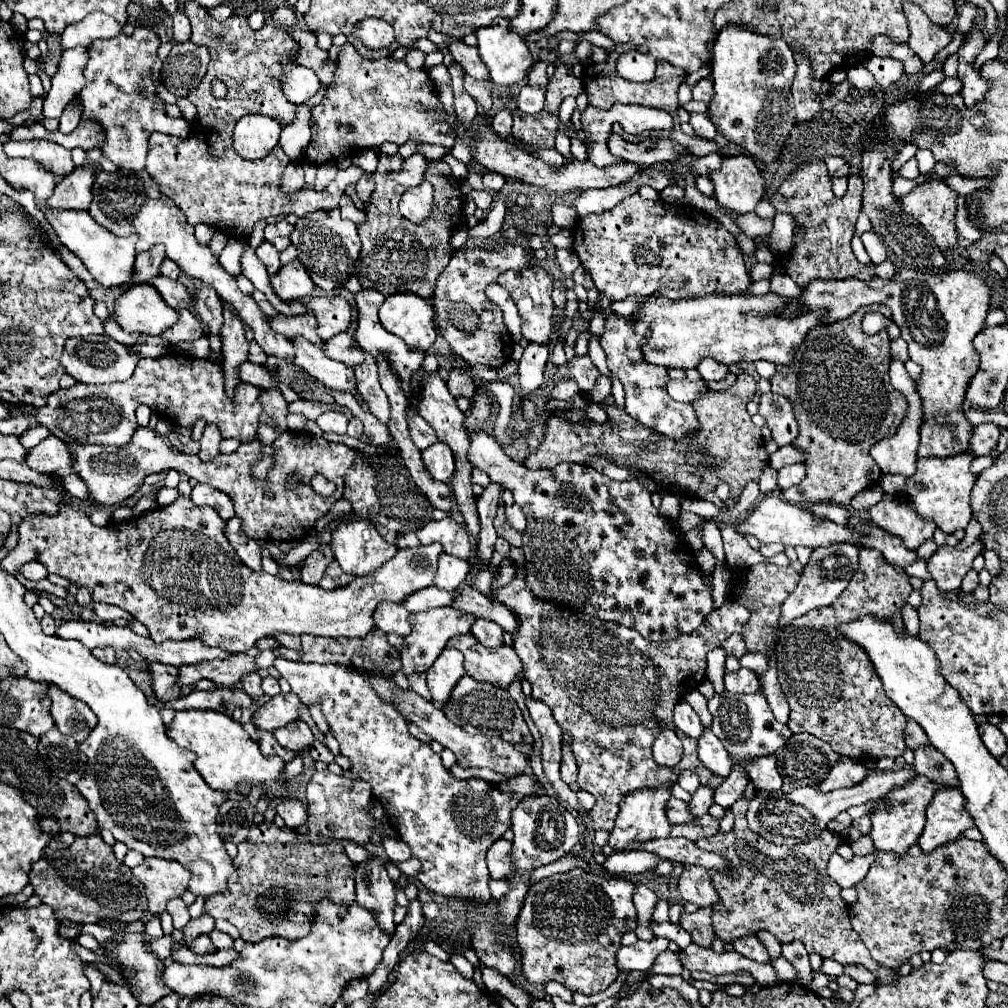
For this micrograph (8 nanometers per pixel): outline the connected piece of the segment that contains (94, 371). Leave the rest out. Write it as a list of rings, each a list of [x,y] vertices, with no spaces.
[[[78,336],[70,338],[64,346],[62,354],[62,366],[70,376],[74,376],[78,382],[86,384],[106,384],[106,382],[124,382],[132,376],[140,356],[132,352],[126,344],[120,344],[112,340],[110,336]]]

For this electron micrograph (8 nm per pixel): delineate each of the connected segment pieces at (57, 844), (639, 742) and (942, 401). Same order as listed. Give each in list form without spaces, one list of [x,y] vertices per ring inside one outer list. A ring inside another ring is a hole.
[[[100,834],[78,836],[70,846],[54,838],[40,860],[30,870],[30,886],[34,894],[48,904],[60,922],[72,920],[76,924],[100,922],[104,918],[116,918],[120,922],[134,922],[148,910],[146,888],[132,876],[132,870],[114,856],[110,844]]]
[[[520,566],[518,578],[514,578],[514,582],[506,586],[502,594],[498,594],[498,598],[502,598],[502,602],[518,614],[518,618],[522,618],[522,630],[514,634],[514,650],[522,660],[526,680],[532,684],[532,694],[552,708],[558,726],[562,730],[568,730],[568,734],[572,736],[572,752],[580,770],[576,784],[596,798],[596,804],[588,812],[588,816],[578,816],[578,820],[592,830],[612,830],[618,814],[618,798],[622,798],[622,794],[640,790],[642,786],[654,786],[654,782],[666,782],[666,778],[670,778],[670,782],[676,782],[678,774],[686,768],[694,770],[700,776],[702,784],[708,784],[708,770],[702,766],[702,762],[698,762],[696,740],[678,732],[678,738],[684,744],[684,756],[674,768],[656,764],[656,760],[652,758],[652,744],[656,740],[656,734],[664,726],[674,728],[672,712],[674,706],[682,700],[682,694],[698,688],[698,684],[706,678],[708,652],[720,648],[730,634],[740,632],[750,618],[750,610],[742,606],[734,596],[730,596],[718,610],[704,618],[698,630],[682,634],[674,640],[646,642],[636,630],[618,626],[616,622],[598,622],[598,618],[590,618],[588,614],[574,614],[550,602],[538,602],[538,598],[532,596],[534,594],[526,590]]]
[[[902,268],[892,278],[872,278],[872,280],[814,280],[804,288],[804,294],[796,300],[794,306],[786,308],[782,314],[794,314],[798,308],[830,308],[830,314],[826,316],[826,322],[838,322],[844,318],[850,318],[860,306],[866,304],[884,304],[892,310],[894,322],[902,330],[902,338],[908,342],[910,358],[922,366],[922,378],[918,386],[918,394],[922,398],[922,410],[924,410],[924,424],[920,430],[920,446],[918,456],[954,456],[960,450],[968,450],[968,438],[970,438],[970,422],[964,418],[964,412],[960,410],[960,404],[964,402],[964,392],[968,386],[968,352],[974,352],[972,338],[984,328],[984,320],[992,308],[994,288],[990,282],[976,272],[968,270],[950,270],[942,274],[922,274],[918,270]]]

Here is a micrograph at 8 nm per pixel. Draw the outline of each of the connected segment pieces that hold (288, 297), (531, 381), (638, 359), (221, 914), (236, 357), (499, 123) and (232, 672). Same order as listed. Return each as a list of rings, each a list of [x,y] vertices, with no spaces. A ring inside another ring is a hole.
[[[292,260],[290,264],[282,266],[280,272],[272,278],[272,288],[284,302],[294,302],[298,298],[310,296],[316,284],[310,280],[306,268],[300,260]]]
[[[528,344],[524,348],[522,360],[518,362],[518,374],[520,374],[520,386],[522,386],[518,406],[522,404],[524,396],[528,396],[532,390],[536,390],[542,384],[546,360],[548,360],[548,346]]]
[[[608,314],[604,332],[600,336],[600,346],[606,354],[606,362],[610,372],[622,382],[624,392],[626,392],[626,412],[632,418],[638,418],[638,422],[658,430],[664,436],[670,438],[682,438],[688,432],[698,430],[698,420],[694,416],[692,404],[682,404],[676,402],[668,396],[666,386],[670,382],[668,368],[666,366],[656,366],[644,360],[642,354],[642,342],[646,342],[646,336],[634,334],[634,318],[622,316],[622,314]]]
[[[254,824],[244,842],[238,844],[238,854],[232,860],[238,866],[236,884],[230,884],[226,894],[216,894],[206,900],[206,914],[212,918],[224,918],[232,922],[242,940],[260,942],[270,936],[286,940],[298,940],[312,932],[316,916],[316,900],[326,898],[336,904],[356,902],[356,880],[354,862],[346,856],[340,842],[328,842],[314,846],[314,858],[298,858],[296,852],[308,846],[302,834],[296,834],[288,826],[278,828],[276,824]]]
[[[224,308],[224,324],[220,334],[222,334],[222,356],[224,356],[224,370],[226,370],[226,390],[232,390],[234,382],[240,382],[236,374],[236,366],[246,362],[248,342],[244,338],[242,320],[228,308]]]
[[[500,110],[492,118],[492,128],[494,128],[496,134],[506,138],[510,134],[510,122],[512,122],[512,114],[508,110]]]
[[[254,646],[254,650],[248,650],[246,654],[234,654],[234,658],[228,660],[214,660],[214,662],[198,662],[190,666],[180,668],[180,682],[182,684],[196,684],[200,678],[208,678],[218,686],[234,686],[242,676],[250,672],[258,672],[258,666],[254,658],[260,654],[260,650]]]

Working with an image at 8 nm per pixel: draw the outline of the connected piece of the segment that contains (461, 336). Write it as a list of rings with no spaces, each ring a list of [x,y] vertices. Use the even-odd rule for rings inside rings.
[[[496,240],[490,248],[468,246],[456,250],[446,270],[438,276],[434,296],[430,300],[438,320],[438,332],[448,342],[450,350],[460,354],[466,364],[484,364],[490,368],[500,368],[510,360],[512,338],[502,320],[500,306],[486,298],[486,286],[494,284],[498,276],[506,270],[526,268],[530,268],[530,256],[524,246],[506,240]]]

